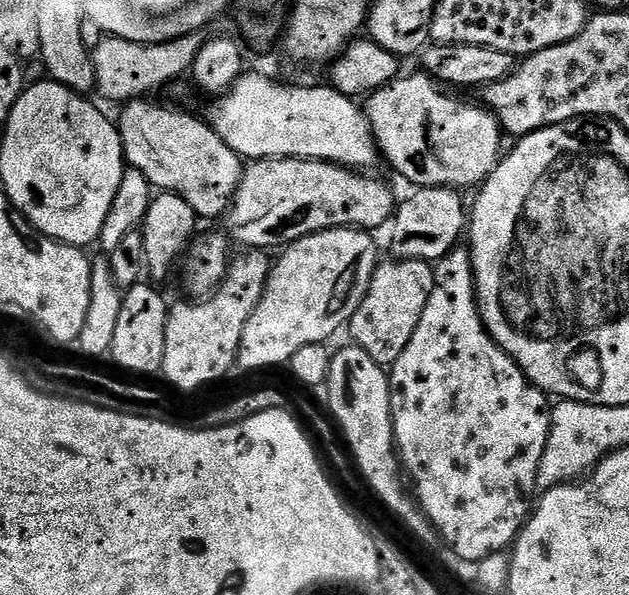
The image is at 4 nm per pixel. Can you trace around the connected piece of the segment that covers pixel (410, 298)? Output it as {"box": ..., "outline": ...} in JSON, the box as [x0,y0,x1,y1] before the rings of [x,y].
{"box":[349,258,435,366],"outline":[[[387,258],[387,261],[376,263],[375,273],[371,275],[369,290],[365,298],[357,306],[351,316],[349,329],[354,347],[365,350],[373,362],[390,366],[397,358],[401,358],[401,350],[409,346],[409,338],[413,338],[413,330],[417,330],[417,322],[421,322],[421,314],[425,311],[425,302],[429,302],[429,294],[433,294],[435,285],[435,269],[426,260],[397,260]]]}

